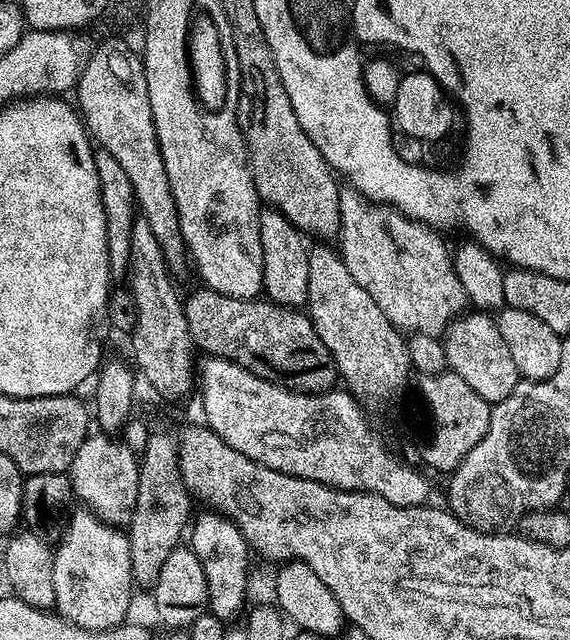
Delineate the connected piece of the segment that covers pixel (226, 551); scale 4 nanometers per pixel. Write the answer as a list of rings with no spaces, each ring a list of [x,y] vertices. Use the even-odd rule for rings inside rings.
[[[200,510],[195,512],[190,523],[190,535],[192,531],[190,546],[202,565],[202,573],[206,575],[207,610],[220,620],[232,621],[230,619],[234,618],[240,610],[241,614],[249,602],[247,599],[250,548],[231,519],[227,519],[219,511]]]

